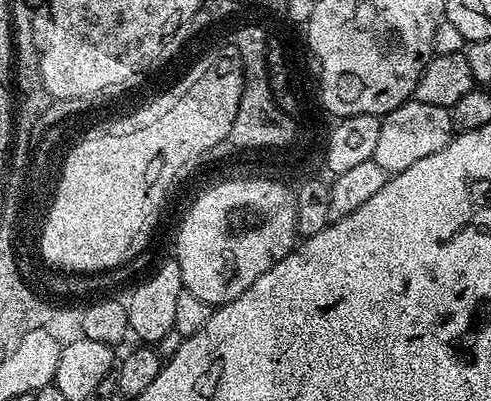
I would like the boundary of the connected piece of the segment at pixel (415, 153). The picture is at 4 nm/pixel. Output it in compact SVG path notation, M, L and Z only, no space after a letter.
M413 98L396 106L396 110L381 117L381 121L373 160L376 166L380 166L387 174L408 170L408 166L428 158L428 154L444 150L444 146L448 146L448 142L456 135L448 108L432 106L432 102L420 102Z

